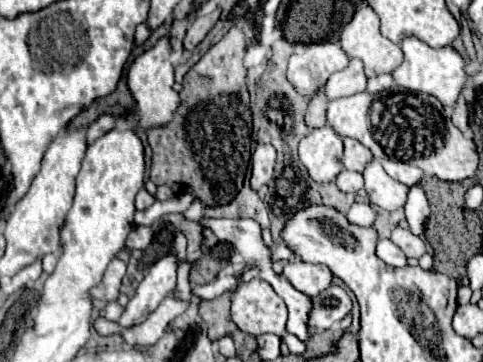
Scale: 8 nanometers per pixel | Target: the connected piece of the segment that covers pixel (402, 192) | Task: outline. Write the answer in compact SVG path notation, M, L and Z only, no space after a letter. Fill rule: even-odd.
M372 160L370 166L366 166L366 170L362 172L362 176L364 176L364 182L366 182L364 188L368 190L372 204L376 204L376 206L380 206L388 212L398 210L406 204L408 186L390 178L384 172L384 168L380 166L378 160Z

